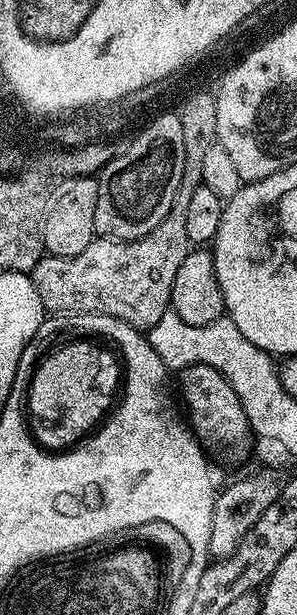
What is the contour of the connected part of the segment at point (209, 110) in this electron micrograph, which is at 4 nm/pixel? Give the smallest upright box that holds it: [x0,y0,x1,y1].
[31,91,218,332]

